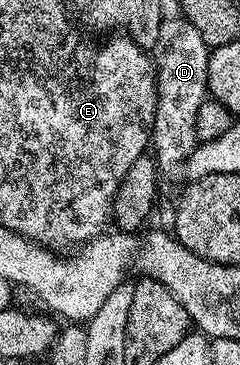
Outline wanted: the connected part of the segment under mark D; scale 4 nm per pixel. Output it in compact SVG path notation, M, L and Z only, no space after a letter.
M184 17L166 18L161 24L161 42L155 62L157 65L157 108L153 122L151 151L157 160L162 180L186 178L185 162L197 148L197 118L199 105L209 95L207 65L211 48Z

